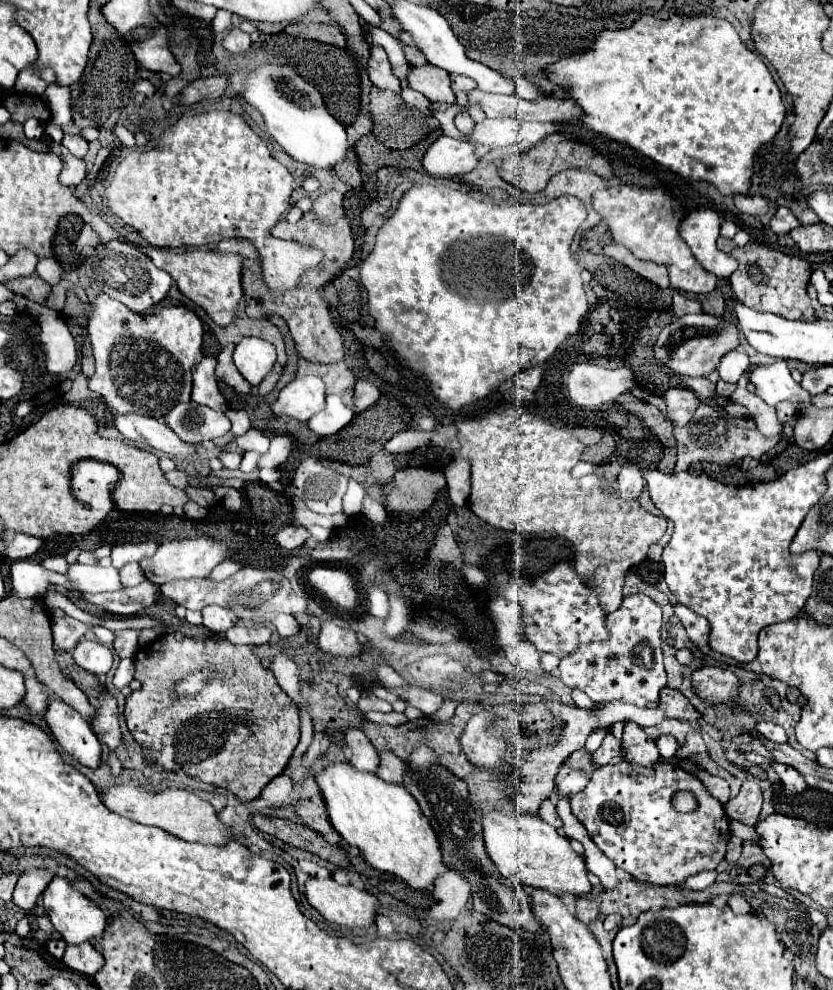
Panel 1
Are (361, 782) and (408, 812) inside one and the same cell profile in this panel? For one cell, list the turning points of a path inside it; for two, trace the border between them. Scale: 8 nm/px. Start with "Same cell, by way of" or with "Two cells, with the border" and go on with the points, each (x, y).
Same cell, by way of (385, 801)

